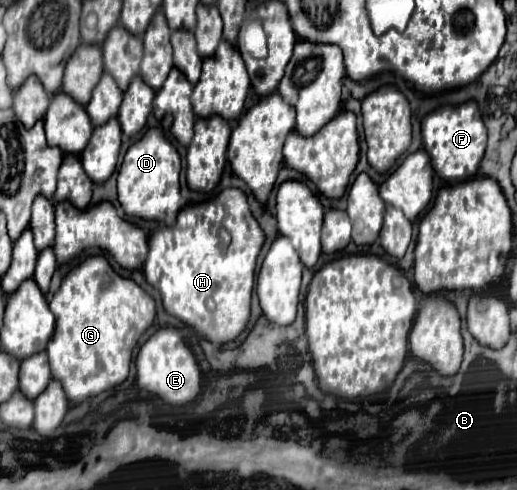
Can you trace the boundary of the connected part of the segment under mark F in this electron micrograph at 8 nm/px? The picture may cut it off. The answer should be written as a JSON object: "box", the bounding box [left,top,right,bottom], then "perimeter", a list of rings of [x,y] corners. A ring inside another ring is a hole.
{"box":[422,100,486,182],"perimeter":[[[476,100],[460,106],[440,106],[422,118],[422,146],[432,158],[436,174],[448,182],[470,180],[478,174],[486,150],[486,126]]]}

